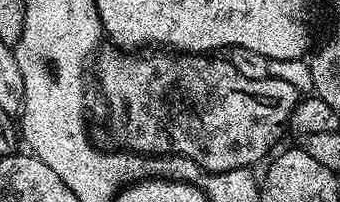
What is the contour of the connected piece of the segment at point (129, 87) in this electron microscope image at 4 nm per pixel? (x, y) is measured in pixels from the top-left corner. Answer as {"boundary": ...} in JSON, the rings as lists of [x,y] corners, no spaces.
{"boundary":[[[107,45],[107,48],[102,51],[103,48],[98,52],[97,58],[94,60],[93,71],[94,74],[95,71],[99,74],[99,87],[103,90],[104,97],[107,98],[108,109],[111,110],[112,137],[117,142],[124,143],[128,147],[128,149],[126,148],[128,152],[136,151],[139,155],[184,155],[185,158],[192,159],[197,166],[203,167],[199,169],[207,173],[213,171],[232,171],[233,169],[241,169],[242,167],[251,169],[256,166],[254,163],[261,162],[260,164],[262,164],[276,150],[275,142],[278,141],[283,127],[285,131],[285,128],[288,126],[293,109],[298,105],[301,98],[300,88],[289,85],[289,81],[281,81],[280,79],[270,77],[261,81],[253,81],[251,78],[237,73],[237,69],[233,69],[233,65],[226,58],[211,59],[215,57],[208,57],[203,53],[171,53],[168,54],[169,57],[166,59],[163,56],[166,54],[163,53],[155,53],[159,55],[128,53],[126,50],[114,45]]]}

